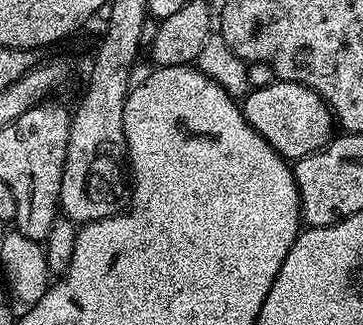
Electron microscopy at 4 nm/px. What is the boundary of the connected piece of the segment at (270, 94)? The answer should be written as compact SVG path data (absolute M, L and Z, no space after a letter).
M273 79L270 85L250 88L243 98L243 108L247 123L251 123L251 127L271 143L273 150L286 159L307 157L335 136L333 110L311 87L298 81Z

